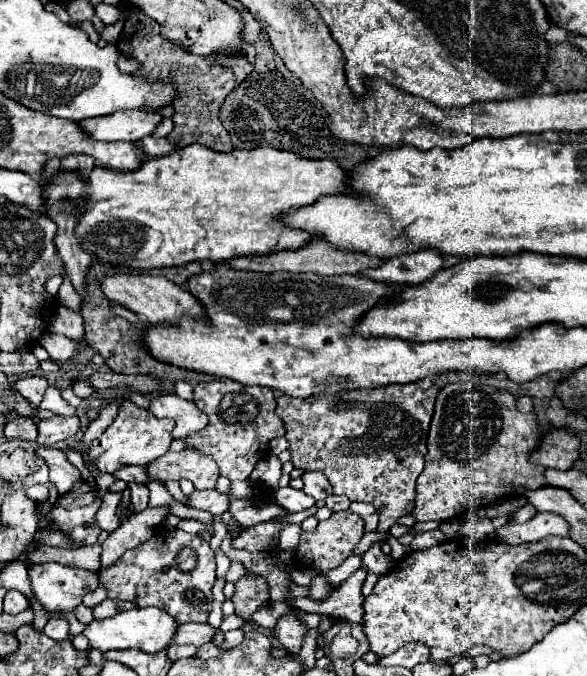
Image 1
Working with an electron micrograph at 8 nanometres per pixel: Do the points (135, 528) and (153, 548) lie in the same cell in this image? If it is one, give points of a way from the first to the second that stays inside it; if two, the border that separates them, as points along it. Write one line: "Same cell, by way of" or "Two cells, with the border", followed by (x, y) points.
Two cells, with the border (114, 564), (127, 550), (146, 542), (146, 539), (149, 539), (150, 535), (153, 535), (154, 531), (157, 531), (158, 527), (162, 526)

